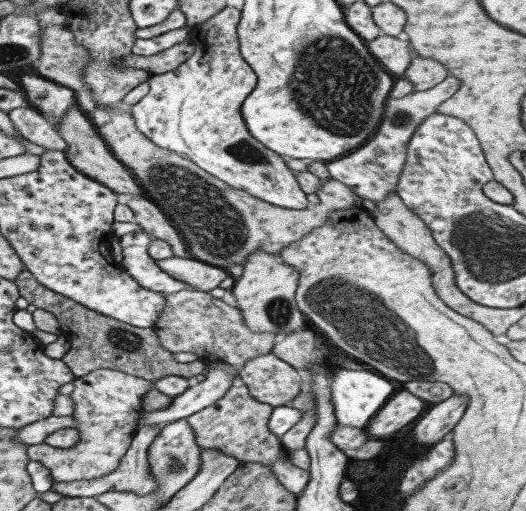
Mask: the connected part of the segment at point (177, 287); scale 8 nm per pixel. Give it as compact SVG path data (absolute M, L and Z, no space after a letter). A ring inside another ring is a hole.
M139 228L134 233L128 233L118 240L123 251L120 266L138 282L140 287L163 294L192 289L191 285L168 275L157 264L157 261L150 257L148 246L155 240L153 235Z

